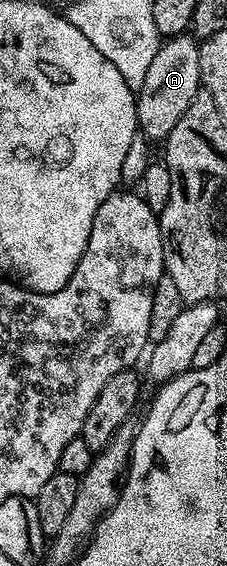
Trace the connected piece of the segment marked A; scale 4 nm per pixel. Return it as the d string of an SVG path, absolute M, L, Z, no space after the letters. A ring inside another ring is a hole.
M184 32L178 37L168 37L160 45L157 56L153 56L153 64L149 64L145 80L137 87L135 99L137 126L148 139L166 140L177 120L185 116L185 108L189 108L201 93L199 47L200 43L190 33Z

